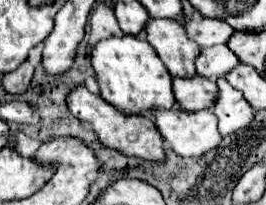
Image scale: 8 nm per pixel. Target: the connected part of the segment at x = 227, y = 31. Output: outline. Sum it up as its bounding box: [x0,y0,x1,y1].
[184,17,234,47]

